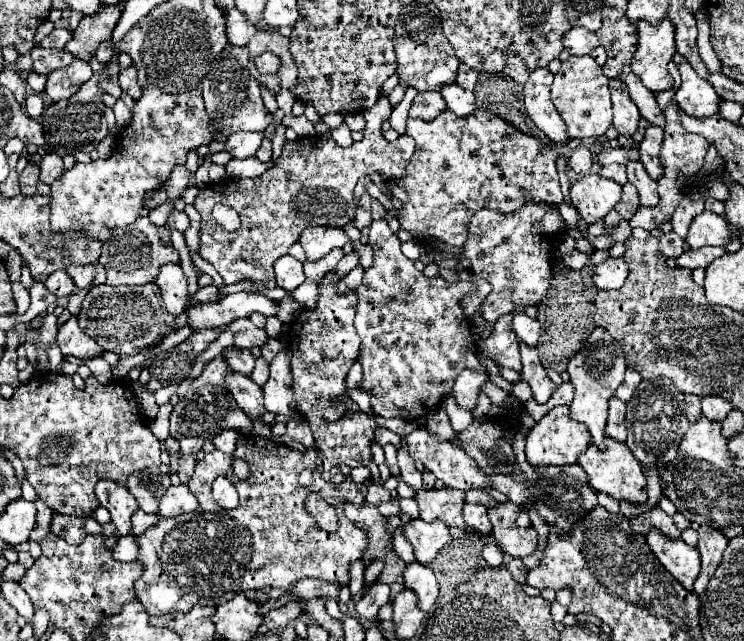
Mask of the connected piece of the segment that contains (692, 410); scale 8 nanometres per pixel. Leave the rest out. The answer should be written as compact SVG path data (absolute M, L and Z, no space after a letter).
M685 395L685 401L687 401L687 419L691 423L699 421L699 417L701 417L701 399L695 397L695 395Z

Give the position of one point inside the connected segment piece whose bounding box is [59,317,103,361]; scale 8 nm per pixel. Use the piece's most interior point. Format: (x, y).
(72, 340)

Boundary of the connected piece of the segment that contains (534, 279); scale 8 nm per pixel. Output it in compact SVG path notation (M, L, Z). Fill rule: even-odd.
M527 203L527 207L513 213L475 213L463 255L471 259L471 271L493 285L493 291L485 297L479 309L487 323L495 323L501 315L513 313L517 307L541 303L551 283L553 245L557 235L561 235L561 225L563 219L555 207L539 207L535 203Z

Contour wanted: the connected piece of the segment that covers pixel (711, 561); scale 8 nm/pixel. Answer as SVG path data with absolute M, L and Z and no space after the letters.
M699 527L699 543L697 543L697 551L701 553L701 573L695 581L695 593L701 597L703 591L707 589L709 577L713 575L715 567L721 561L721 555L725 551L727 545L727 537L723 533L719 533L713 527Z

